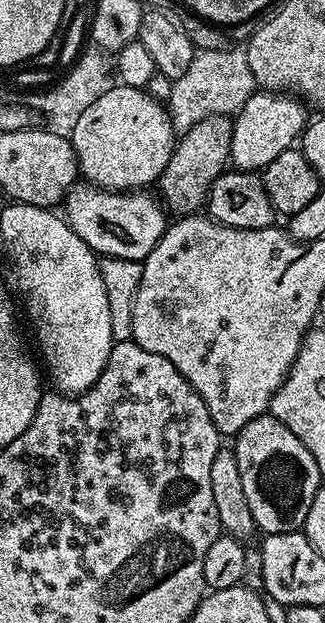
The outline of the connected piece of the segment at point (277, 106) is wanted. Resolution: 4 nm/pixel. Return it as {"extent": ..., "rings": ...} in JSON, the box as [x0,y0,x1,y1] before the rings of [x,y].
{"extent":[228,90,306,172],"rings":[[[257,90],[232,119],[232,140],[228,146],[231,166],[237,171],[263,172],[274,157],[293,150],[294,144],[304,134],[306,107],[299,98],[288,93]]]}

